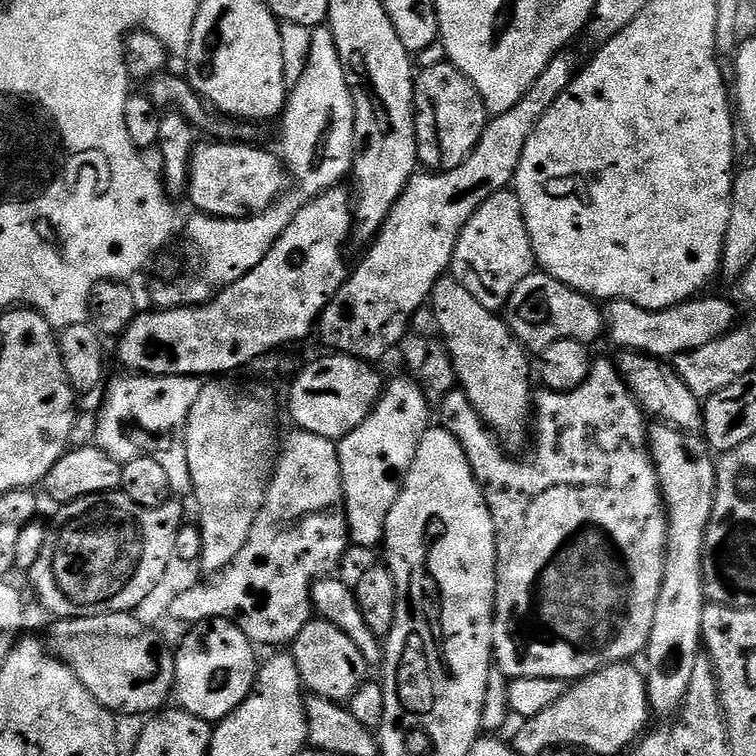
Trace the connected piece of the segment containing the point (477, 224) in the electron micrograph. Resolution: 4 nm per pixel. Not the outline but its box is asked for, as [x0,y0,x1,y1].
[450,190,536,313]

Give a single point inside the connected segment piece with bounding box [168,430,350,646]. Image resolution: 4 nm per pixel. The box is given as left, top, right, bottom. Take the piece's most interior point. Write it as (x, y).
(300, 536)

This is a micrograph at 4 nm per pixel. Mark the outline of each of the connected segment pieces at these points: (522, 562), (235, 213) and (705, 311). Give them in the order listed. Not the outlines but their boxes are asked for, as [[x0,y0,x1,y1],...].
[[438,359,668,682],[187,138,290,220],[602,295,737,358]]

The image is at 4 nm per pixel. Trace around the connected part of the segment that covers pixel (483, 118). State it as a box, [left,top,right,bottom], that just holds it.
[416,62,490,172]

